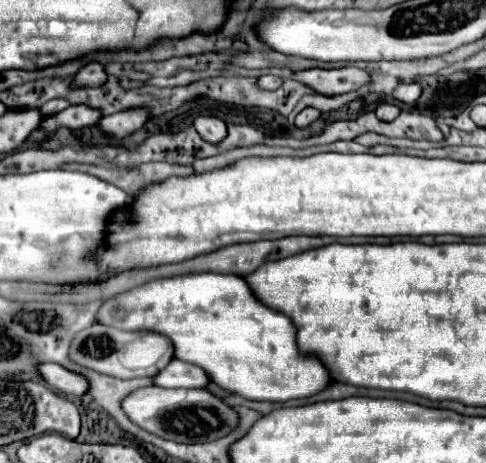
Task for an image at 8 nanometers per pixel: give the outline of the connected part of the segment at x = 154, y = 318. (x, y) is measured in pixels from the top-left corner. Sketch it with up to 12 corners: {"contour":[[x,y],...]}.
{"contour":[[236,274],[146,282],[98,322],[166,334],[250,400],[332,384]]}

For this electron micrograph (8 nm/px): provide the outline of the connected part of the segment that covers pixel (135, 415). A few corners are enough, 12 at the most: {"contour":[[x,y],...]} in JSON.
{"contour":[[206,388],[136,390],[122,408],[184,444],[236,430],[238,412]]}

